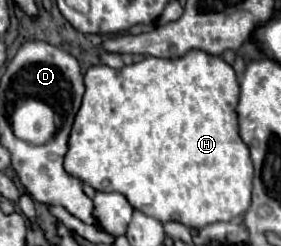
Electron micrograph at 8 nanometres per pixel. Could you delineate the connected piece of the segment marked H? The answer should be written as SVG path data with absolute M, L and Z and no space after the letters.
M189 50L181 58L145 58L137 64L125 66L121 70L113 70L105 64L91 66L85 74L85 94L83 94L83 104L75 116L73 130L69 136L69 150L65 154L65 170L91 184L97 192L121 192L127 196L131 206L135 210L141 210L143 214L157 218L159 222L181 222L189 228L203 228L213 222L231 222L241 218L249 208L251 208L251 158L247 154L247 146L243 146L243 140L239 138L237 132L237 114L235 106L239 102L239 82L235 76L235 70L221 58L207 54L203 50Z

